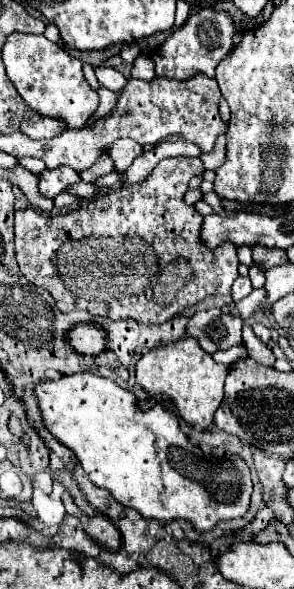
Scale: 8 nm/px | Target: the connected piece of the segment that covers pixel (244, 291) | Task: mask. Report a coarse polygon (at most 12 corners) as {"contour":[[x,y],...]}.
{"contour":[[239,276],[232,285],[232,299],[240,301],[253,287],[249,277]]}

